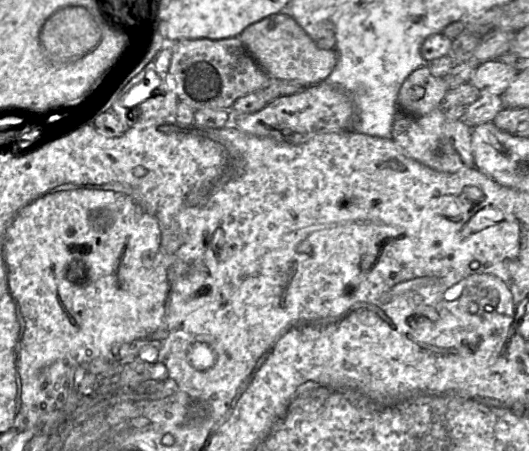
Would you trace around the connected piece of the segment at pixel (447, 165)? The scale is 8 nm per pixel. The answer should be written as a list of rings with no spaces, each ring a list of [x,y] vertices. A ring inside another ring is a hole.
[[[443,107],[421,117],[398,112],[392,125],[391,140],[411,159],[440,172],[454,173],[463,168],[475,167],[471,129],[464,120],[448,120]]]

